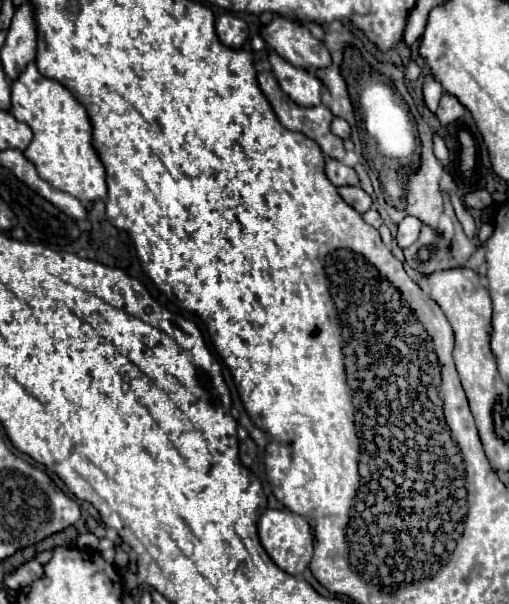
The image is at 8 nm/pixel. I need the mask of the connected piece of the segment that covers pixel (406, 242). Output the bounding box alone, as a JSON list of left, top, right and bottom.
[397,215,423,249]

